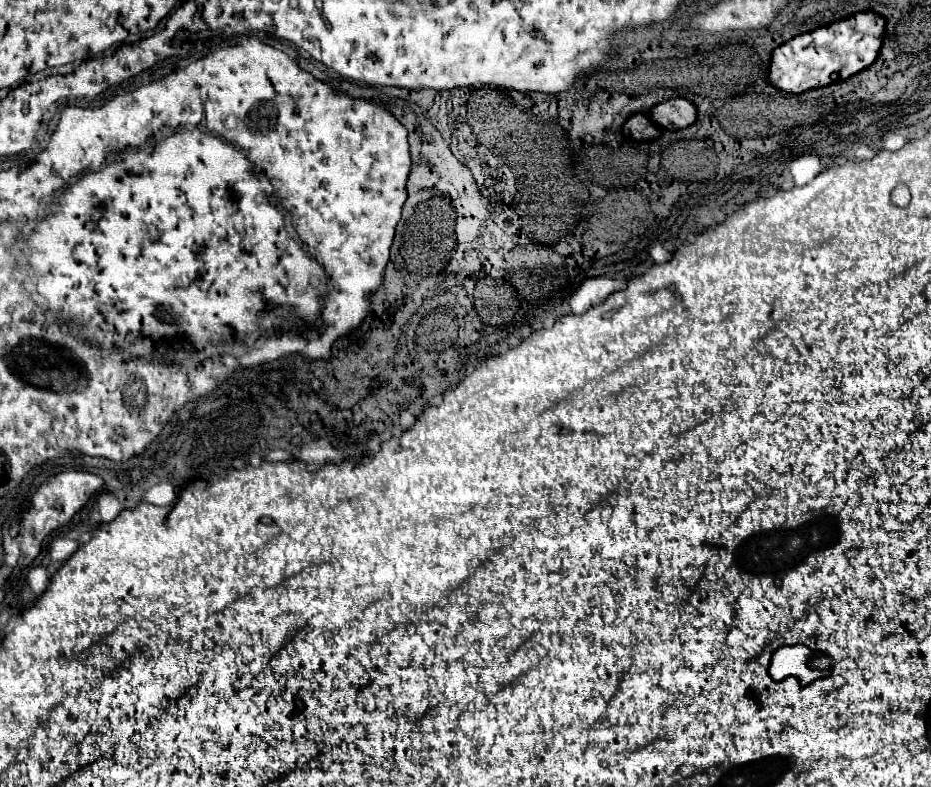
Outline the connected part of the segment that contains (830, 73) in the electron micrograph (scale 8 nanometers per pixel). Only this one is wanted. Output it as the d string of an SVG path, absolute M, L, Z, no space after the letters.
M861 11L827 27L803 33L773 51L771 83L787 93L803 93L807 89L825 87L841 79L849 79L867 69L879 55L885 37L885 19L875 11Z

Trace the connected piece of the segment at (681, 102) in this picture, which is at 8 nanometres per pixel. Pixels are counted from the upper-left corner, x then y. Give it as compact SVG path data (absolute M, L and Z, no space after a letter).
M673 97L651 109L651 119L665 129L683 129L695 123L697 107L693 101L683 97Z

